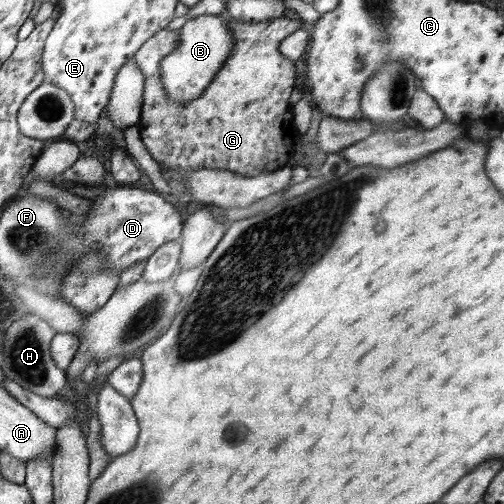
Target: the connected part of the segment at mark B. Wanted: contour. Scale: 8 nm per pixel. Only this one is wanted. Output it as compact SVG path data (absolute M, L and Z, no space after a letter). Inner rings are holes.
M204 14L189 19L184 27L178 30L178 49L165 60L160 60L160 82L172 102L186 104L188 100L200 98L206 86L218 74L218 70L234 50L234 33L229 28L228 21L227 17Z

